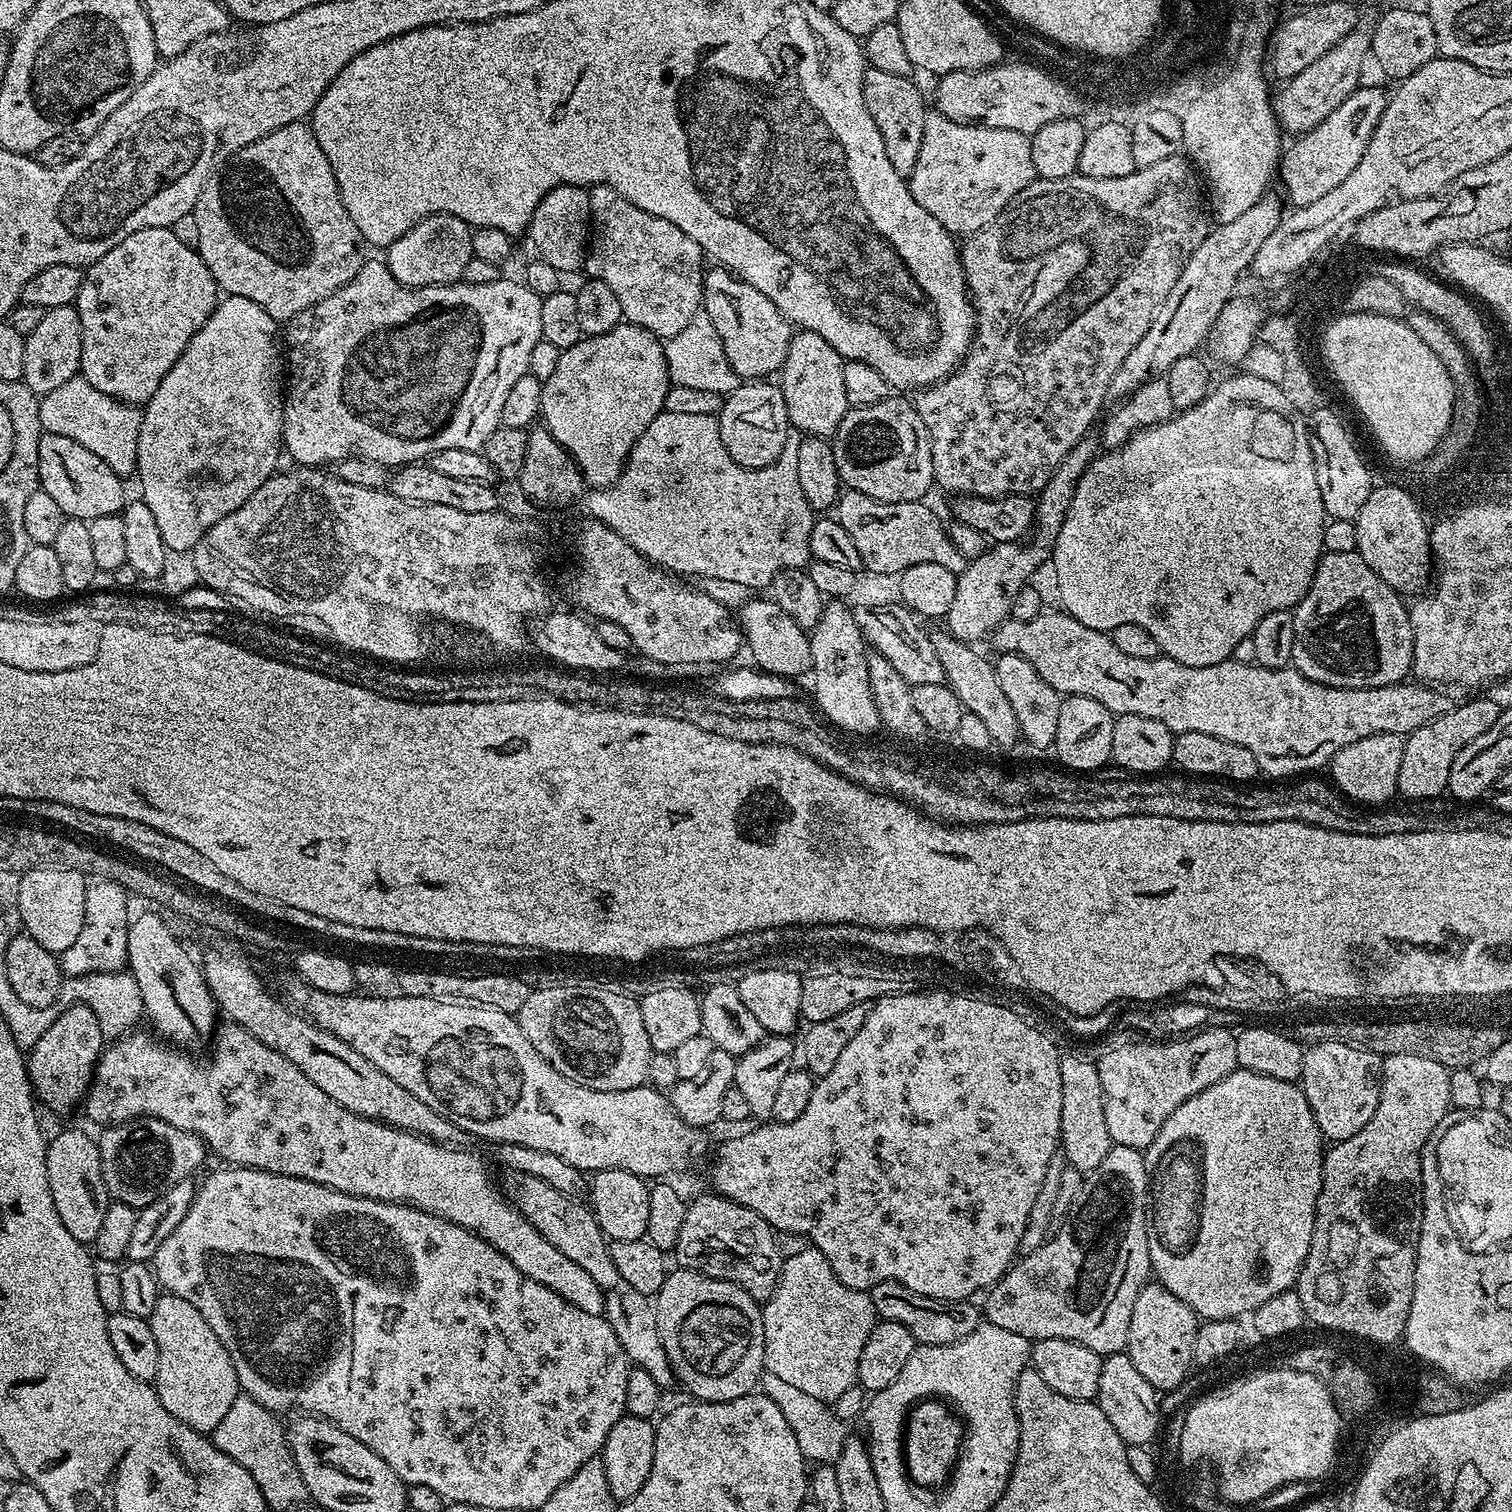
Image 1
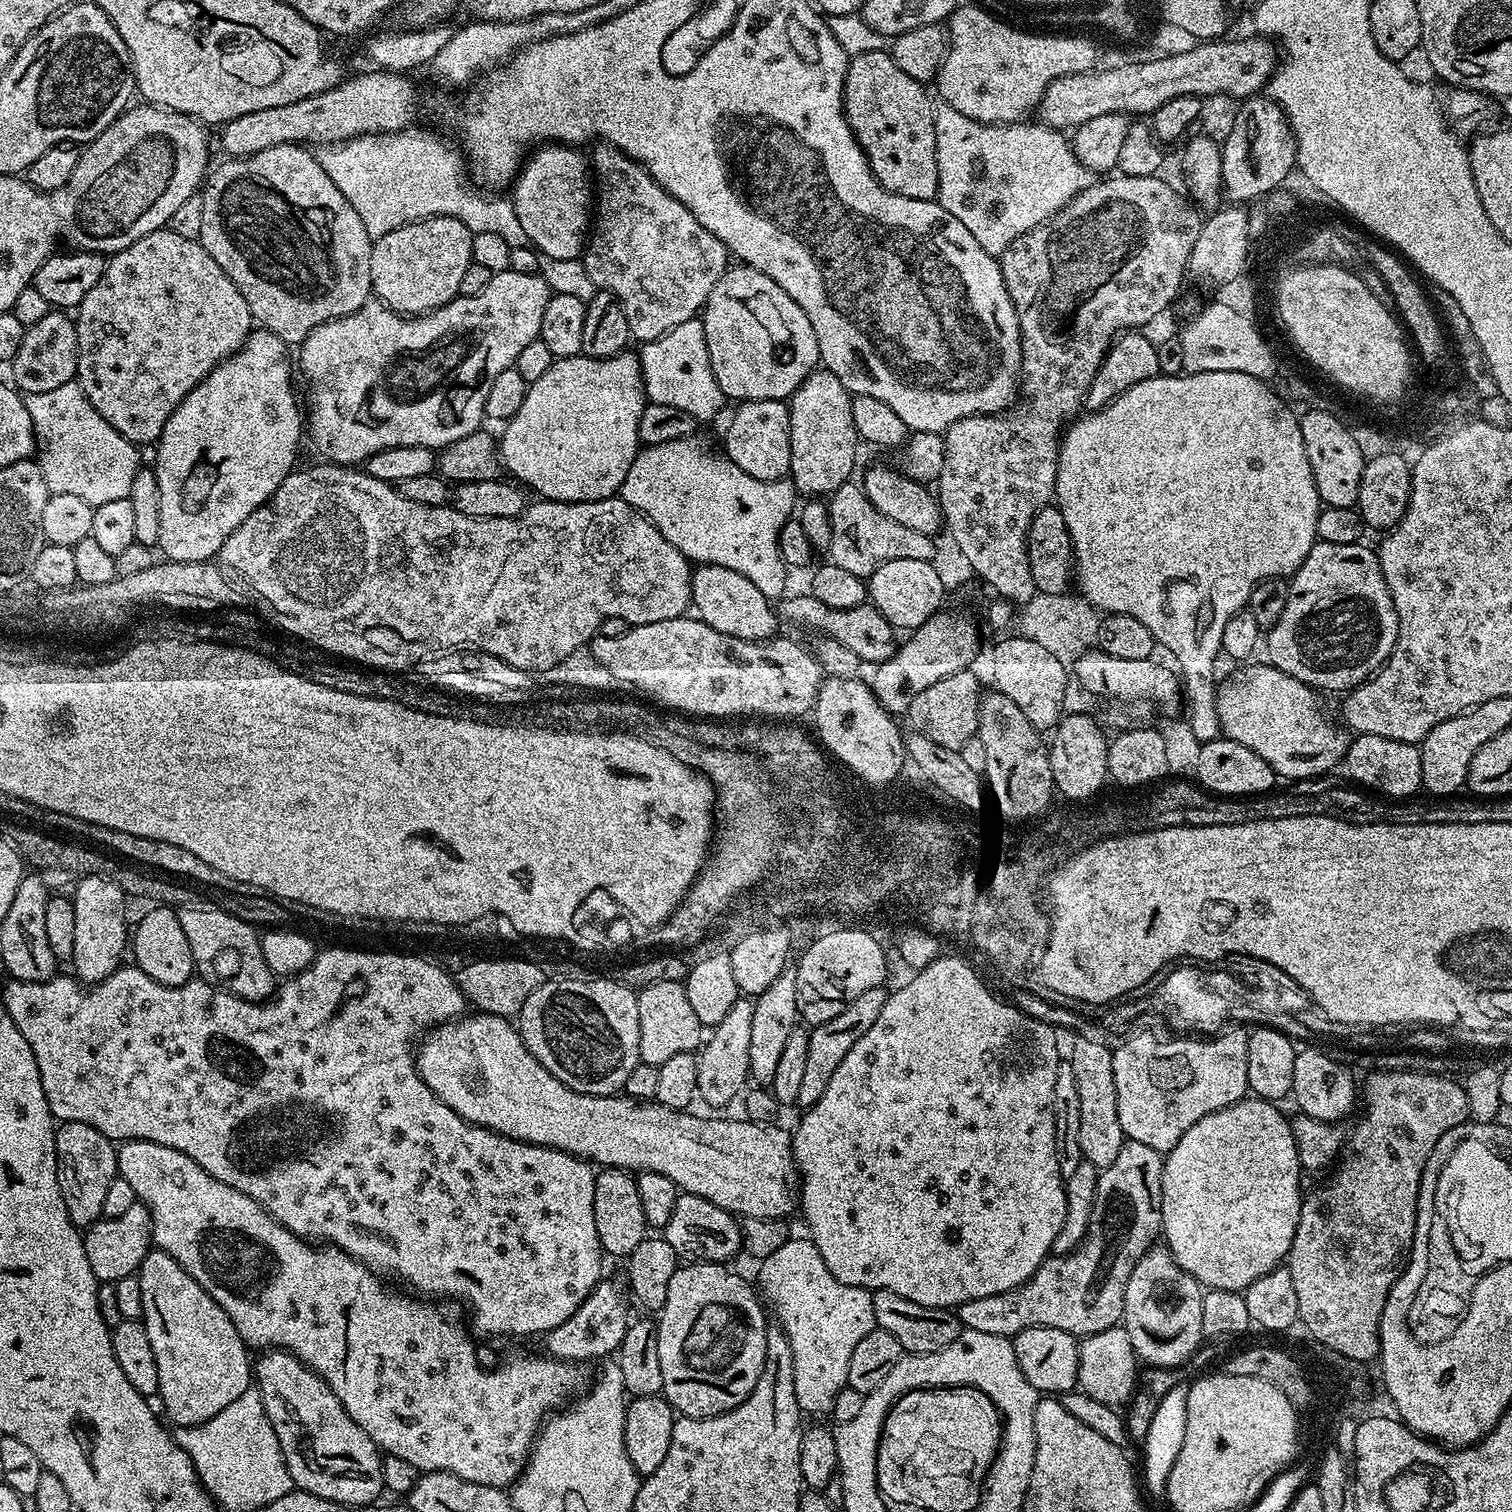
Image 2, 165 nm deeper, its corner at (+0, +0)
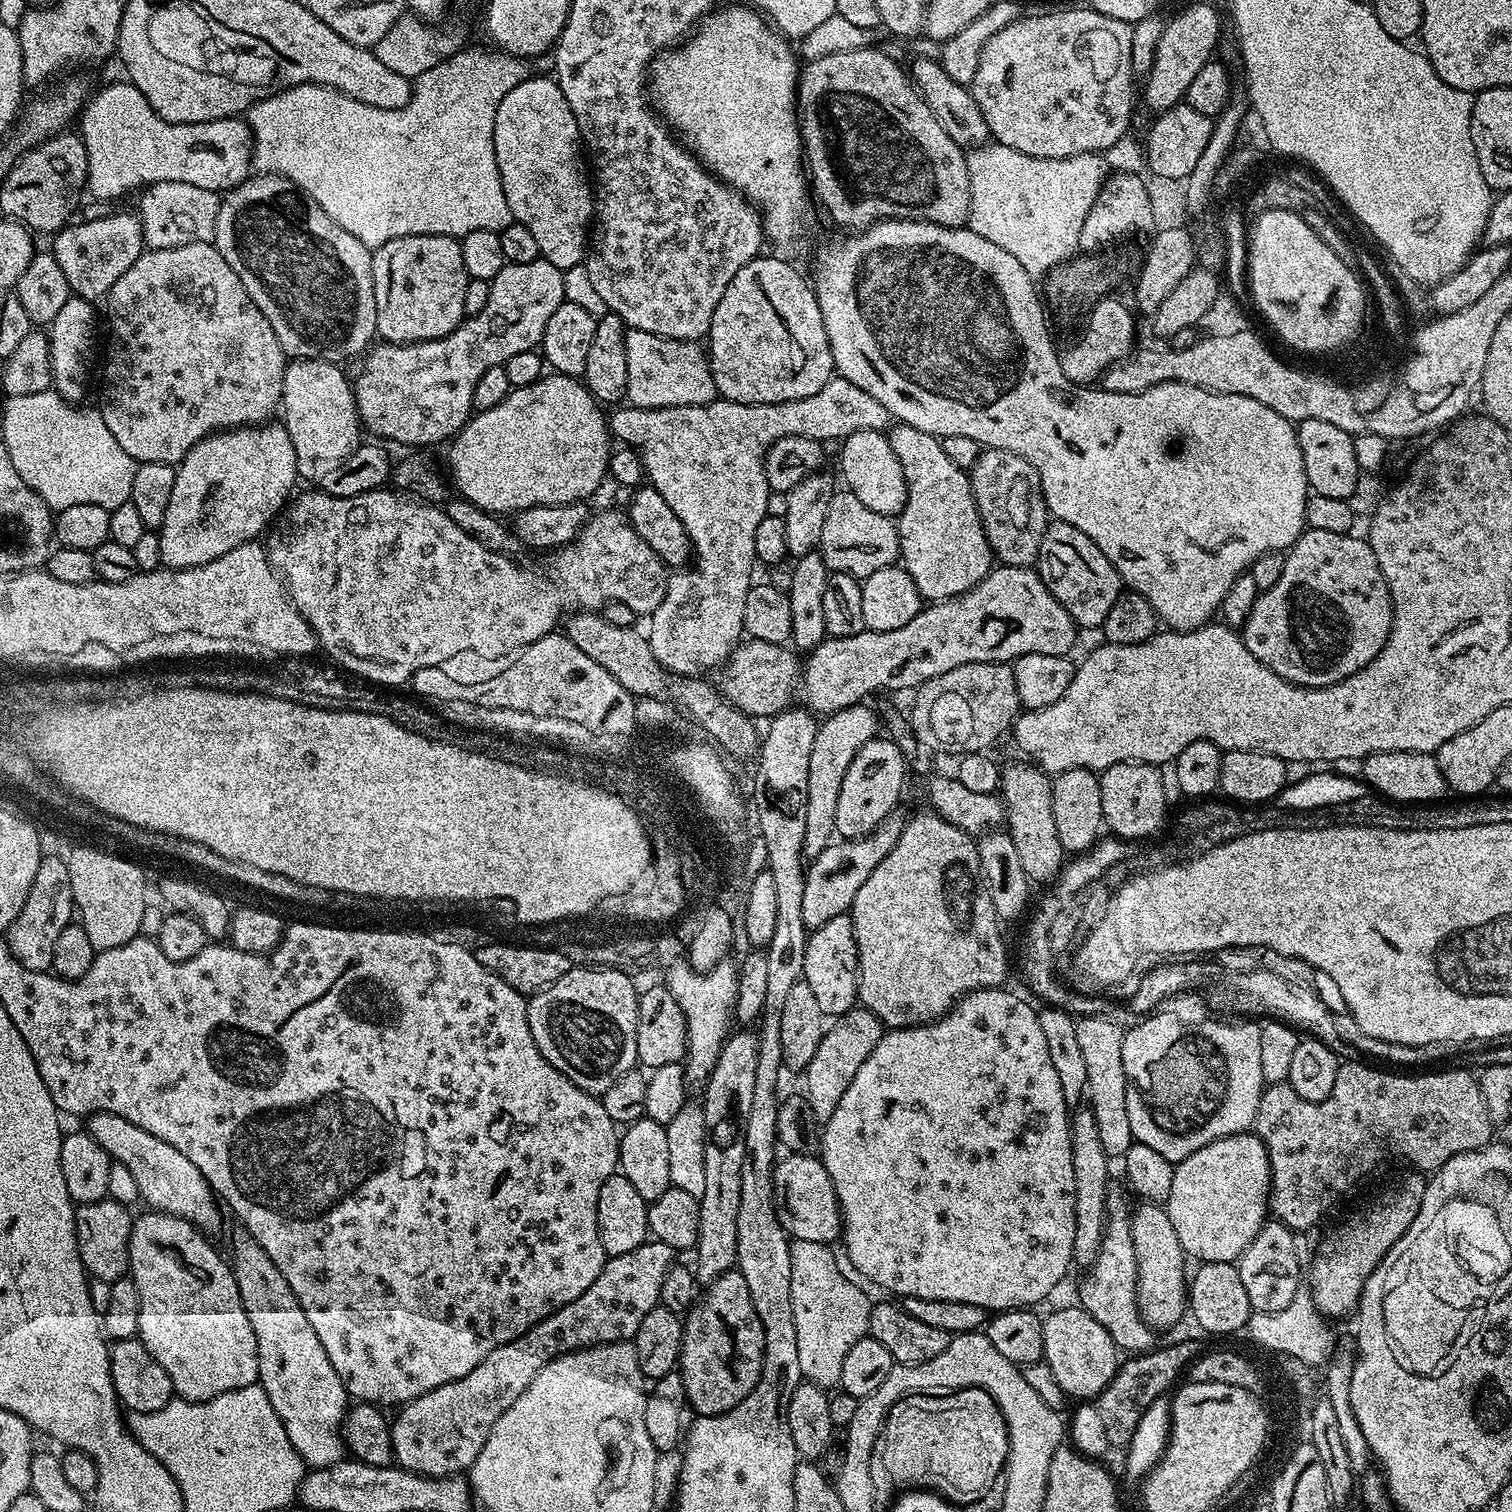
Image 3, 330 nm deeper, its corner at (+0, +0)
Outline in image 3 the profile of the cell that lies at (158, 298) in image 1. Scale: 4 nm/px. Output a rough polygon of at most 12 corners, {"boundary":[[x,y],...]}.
{"boundary":[[215,243],[114,282],[98,411],[141,464],[281,407]]}

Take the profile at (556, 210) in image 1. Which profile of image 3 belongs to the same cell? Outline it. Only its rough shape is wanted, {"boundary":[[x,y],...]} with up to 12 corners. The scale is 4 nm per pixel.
{"boundary":[[533,74],[494,114],[513,221],[584,264],[594,184],[574,110]]}

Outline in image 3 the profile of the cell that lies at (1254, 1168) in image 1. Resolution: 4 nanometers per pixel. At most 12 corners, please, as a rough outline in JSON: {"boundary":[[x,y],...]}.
{"boundary":[[1251,1131],[1174,1167],[1166,1207],[1200,1262],[1239,1261],[1269,1219]]}

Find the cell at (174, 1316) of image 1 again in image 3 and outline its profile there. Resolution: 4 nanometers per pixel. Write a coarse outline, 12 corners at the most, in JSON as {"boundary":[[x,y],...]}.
{"boundary":[[177,1216],[132,1222],[138,1338],[181,1400],[260,1379],[231,1263]]}

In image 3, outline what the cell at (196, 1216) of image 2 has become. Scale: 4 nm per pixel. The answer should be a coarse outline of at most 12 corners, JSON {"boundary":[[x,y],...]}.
{"boundary":[[95,1112],[88,1136],[130,1170],[149,1209],[205,1234],[221,1205],[170,1142]]}

